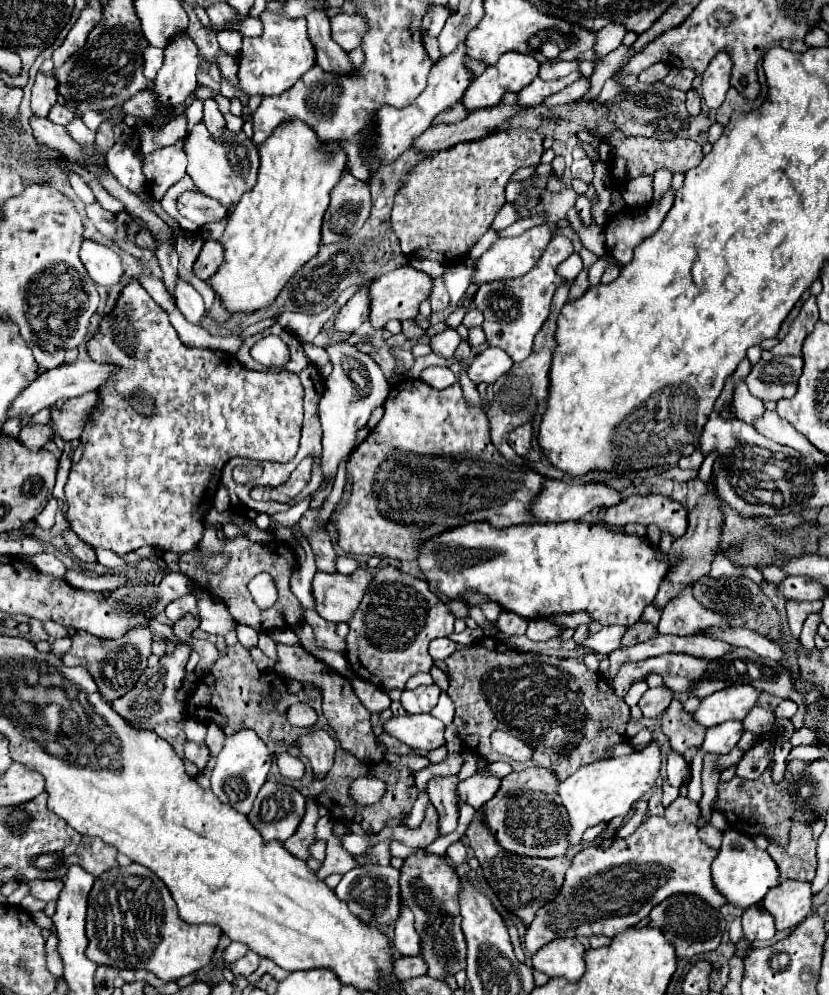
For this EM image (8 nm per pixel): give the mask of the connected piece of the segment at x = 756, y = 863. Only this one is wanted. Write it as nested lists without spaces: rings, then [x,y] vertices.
[[[726,830],[720,852],[712,862],[712,878],[720,894],[728,898],[728,904],[748,908],[758,904],[770,888],[778,886],[780,872],[776,862],[770,858],[770,854],[764,850],[758,850],[746,834],[740,834],[736,830]]]

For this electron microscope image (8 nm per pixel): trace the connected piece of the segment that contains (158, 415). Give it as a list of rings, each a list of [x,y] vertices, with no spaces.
[[[130,280],[116,300],[116,306],[102,318],[98,332],[86,342],[86,350],[90,358],[98,364],[114,364],[116,372],[98,388],[98,404],[94,406],[90,420],[84,424],[80,434],[80,446],[72,454],[70,474],[64,486],[64,496],[68,502],[68,520],[70,528],[78,534],[80,540],[90,544],[92,548],[102,546],[112,550],[114,554],[128,554],[140,546],[160,546],[172,552],[190,552],[196,548],[198,540],[204,534],[204,514],[212,508],[216,484],[220,484],[220,472],[230,458],[250,458],[250,460],[268,460],[268,462],[290,462],[298,452],[302,422],[304,418],[303,398],[304,389],[300,386],[300,378],[286,370],[250,370],[242,366],[236,356],[220,350],[202,350],[202,348],[188,348],[180,342],[174,326],[168,320],[168,314],[150,298],[150,294],[136,282]]]

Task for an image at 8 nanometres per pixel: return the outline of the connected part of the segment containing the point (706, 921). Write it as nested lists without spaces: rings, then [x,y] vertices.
[[[674,894],[668,896],[664,902],[656,904],[650,912],[650,924],[656,928],[666,928],[668,942],[674,944],[678,958],[692,958],[696,954],[704,954],[714,950],[720,944],[720,938],[726,930],[726,920],[718,908],[710,906],[696,894]]]

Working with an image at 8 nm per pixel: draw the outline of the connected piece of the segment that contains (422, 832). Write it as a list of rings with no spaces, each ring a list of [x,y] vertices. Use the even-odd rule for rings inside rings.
[[[430,804],[426,808],[424,814],[424,822],[416,828],[416,830],[408,830],[404,826],[396,826],[396,828],[384,828],[378,836],[374,836],[374,844],[378,844],[380,840],[398,840],[406,846],[420,846],[426,848],[428,844],[432,844],[438,838],[438,814],[436,808]]]

